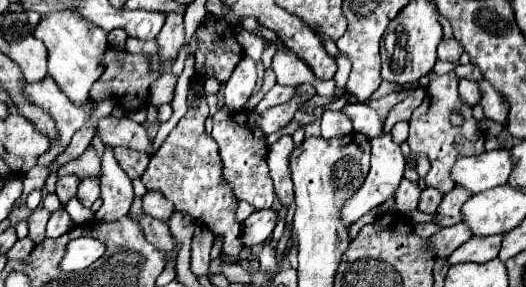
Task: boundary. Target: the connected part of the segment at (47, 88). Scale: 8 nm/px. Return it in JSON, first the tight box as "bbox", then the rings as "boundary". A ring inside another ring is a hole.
{"bbox":[24,78,94,166],"boundary":[[[46,78],[38,84],[26,84],[24,86],[24,94],[36,104],[42,106],[44,110],[48,110],[48,114],[54,116],[54,122],[58,126],[58,144],[50,146],[50,150],[46,150],[44,156],[40,156],[38,164],[46,166],[50,164],[58,154],[64,152],[64,146],[70,144],[72,134],[88,122],[90,112],[94,110],[92,102],[76,106],[72,104],[60,90],[58,84],[52,78]]]}

